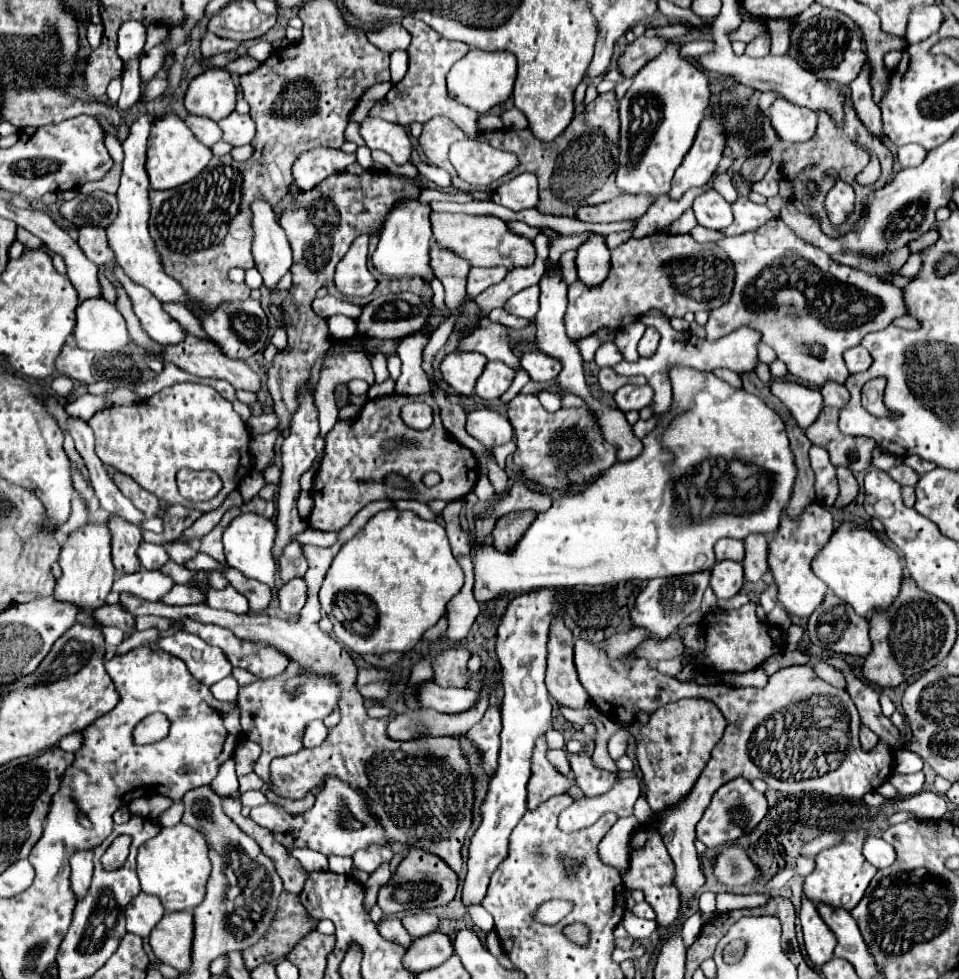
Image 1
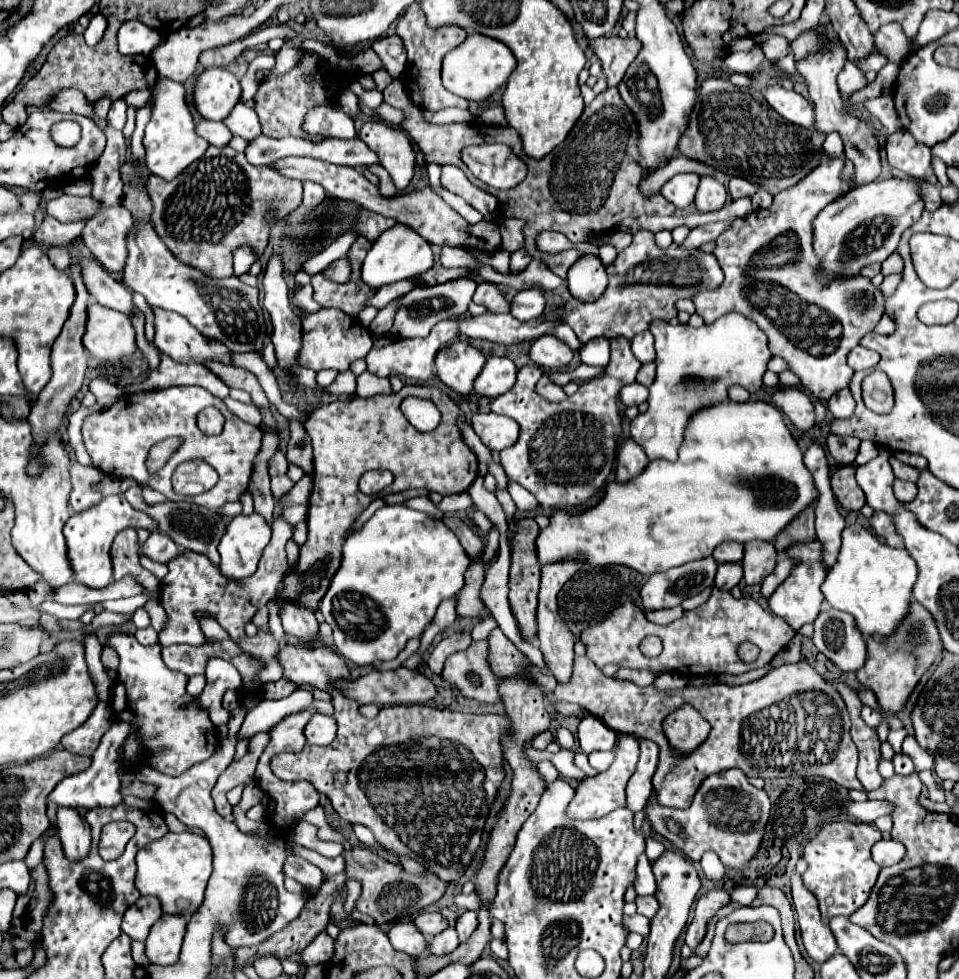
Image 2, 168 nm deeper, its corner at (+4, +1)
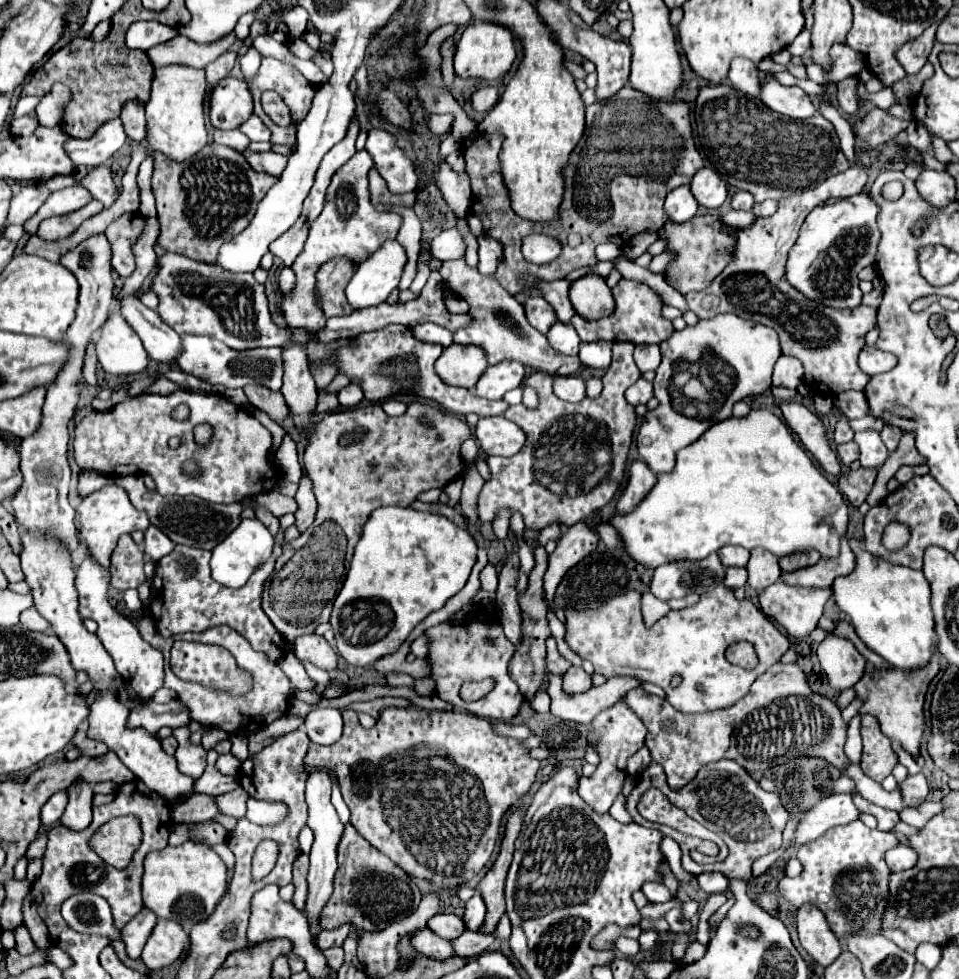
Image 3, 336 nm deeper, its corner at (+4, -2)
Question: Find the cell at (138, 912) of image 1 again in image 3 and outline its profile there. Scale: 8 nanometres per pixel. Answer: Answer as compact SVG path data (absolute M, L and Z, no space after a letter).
M145 907L121 929L121 939L123 939L127 955L131 959L141 957L141 951L143 951L153 927L155 927L155 921L157 921L155 913Z

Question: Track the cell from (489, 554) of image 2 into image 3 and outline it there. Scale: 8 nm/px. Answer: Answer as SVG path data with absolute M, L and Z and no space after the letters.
M488 563L486 567L481 571L479 576L481 582L481 589L495 593L498 586L498 573L496 567Z

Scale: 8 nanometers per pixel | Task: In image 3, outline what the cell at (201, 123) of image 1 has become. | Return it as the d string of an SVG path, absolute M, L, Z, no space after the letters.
M233 129L233 131L215 131L213 135L213 143L219 143L219 145L227 145L239 153L243 153L247 147L249 147L249 139L247 135L243 135L239 129Z

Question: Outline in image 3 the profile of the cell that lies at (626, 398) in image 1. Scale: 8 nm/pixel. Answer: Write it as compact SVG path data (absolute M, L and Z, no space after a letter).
M643 377L637 379L637 383L633 383L627 391L625 391L625 399L631 405L639 405L639 403L647 403L653 397L653 385L649 381L645 381Z

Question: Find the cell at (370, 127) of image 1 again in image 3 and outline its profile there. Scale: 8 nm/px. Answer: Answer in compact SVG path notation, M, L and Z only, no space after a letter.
M371 129L365 149L375 161L375 169L385 179L391 193L407 193L417 187L417 173L407 155L397 147L393 133L387 129Z

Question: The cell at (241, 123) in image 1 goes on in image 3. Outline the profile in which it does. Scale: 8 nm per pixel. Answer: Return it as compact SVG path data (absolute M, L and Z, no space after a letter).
M251 115L241 127L239 131L243 131L251 141L269 141L271 139L271 131L267 131L267 127L263 125L263 121L257 115Z

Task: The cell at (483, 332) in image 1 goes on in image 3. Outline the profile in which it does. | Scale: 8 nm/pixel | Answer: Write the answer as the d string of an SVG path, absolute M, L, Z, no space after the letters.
M615 341L613 343L613 361L603 375L603 391L597 399L585 397L579 403L567 403L561 401L553 393L553 377L541 371L535 371L531 377L525 379L523 385L531 385L539 393L539 407L537 409L527 409L525 405L511 405L505 411L505 419L517 423L525 435L527 441L523 449L513 455L513 457L487 457L487 465L491 471L489 481L485 481L481 493L479 493L479 517L481 521L495 521L497 513L501 509L509 509L511 513L519 511L523 515L523 521L529 529L541 531L543 527L551 523L561 523L565 527L571 527L579 519L591 515L595 509L601 509L607 505L613 495L617 493L623 477L625 477L625 467L627 467L627 455L631 449L633 441L633 431L637 425L637 413L635 407L627 403L623 397L625 389L631 387L639 377L639 369L633 361L633 343L627 341Z

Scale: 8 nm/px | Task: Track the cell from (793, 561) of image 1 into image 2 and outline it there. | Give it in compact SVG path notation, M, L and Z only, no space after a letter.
M813 540L811 544L791 544L791 548L787 548L785 552L787 556L795 558L795 568L791 570L791 576L787 576L787 580L769 598L769 608L775 616L783 618L793 630L799 630L803 624L813 622L815 616L821 612L821 584L825 580L825 566L819 558L819 540Z

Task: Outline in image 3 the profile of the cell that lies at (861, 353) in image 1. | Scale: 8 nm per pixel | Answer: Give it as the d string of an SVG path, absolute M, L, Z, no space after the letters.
M877 347L871 349L863 349L859 353L859 367L867 373L867 375L879 375L885 371L891 371L895 367L897 359L895 355L887 353L887 351L879 351Z

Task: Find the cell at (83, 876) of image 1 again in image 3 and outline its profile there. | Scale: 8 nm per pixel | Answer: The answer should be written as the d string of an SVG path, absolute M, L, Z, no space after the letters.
M77 779L67 789L69 803L61 817L61 825L69 829L85 829L91 823L91 799L93 799L93 785Z

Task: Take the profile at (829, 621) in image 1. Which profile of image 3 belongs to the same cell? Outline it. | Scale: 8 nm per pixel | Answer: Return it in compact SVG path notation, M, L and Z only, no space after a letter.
M829 635L817 649L821 669L835 691L853 687L865 673L865 659L851 641Z

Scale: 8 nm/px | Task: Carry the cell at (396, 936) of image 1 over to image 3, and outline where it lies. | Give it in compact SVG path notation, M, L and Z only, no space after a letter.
M421 929L413 935L411 939L415 951L419 951L421 955L425 957L431 957L431 959L449 959L453 957L453 947L451 947L451 941L435 935L431 929Z

